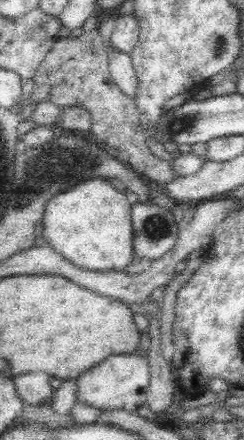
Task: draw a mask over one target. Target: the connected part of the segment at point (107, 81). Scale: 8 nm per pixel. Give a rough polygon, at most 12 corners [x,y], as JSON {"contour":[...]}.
{"contour":[[98,27],[58,38],[34,104],[85,107],[88,134],[149,183],[175,175],[111,74]]}

